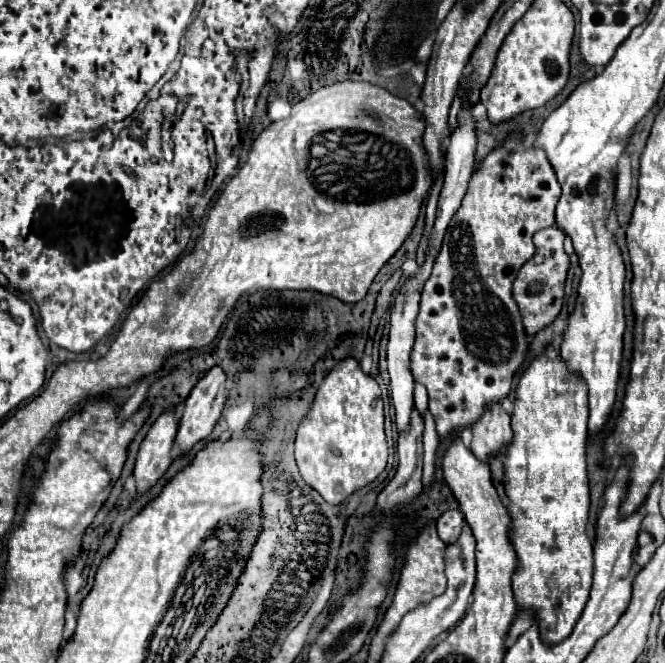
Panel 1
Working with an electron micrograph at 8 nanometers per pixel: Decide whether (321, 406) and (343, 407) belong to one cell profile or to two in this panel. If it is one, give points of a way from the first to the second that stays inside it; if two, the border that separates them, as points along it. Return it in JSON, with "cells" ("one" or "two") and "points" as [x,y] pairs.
{"cells":"one","points":[[332,407]]}

